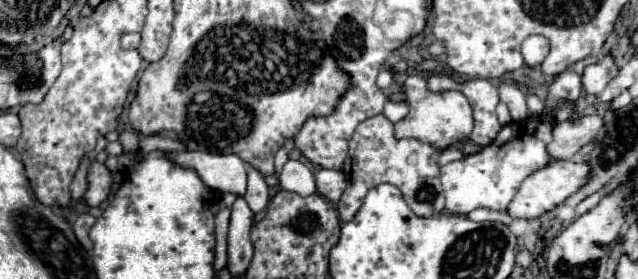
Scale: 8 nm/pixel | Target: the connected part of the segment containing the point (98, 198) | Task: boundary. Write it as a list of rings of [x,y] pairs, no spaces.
[[[93,162],[93,168],[89,168],[87,180],[89,180],[89,190],[85,194],[85,200],[89,206],[99,206],[111,192],[111,184],[113,184],[111,172],[105,164]]]

